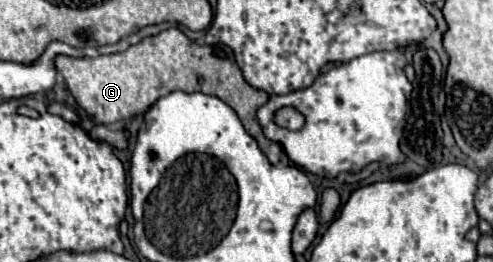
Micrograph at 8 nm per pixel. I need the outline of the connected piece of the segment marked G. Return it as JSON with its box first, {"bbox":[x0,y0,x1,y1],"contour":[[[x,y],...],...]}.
{"bbox":[56,27,280,165],"contour":[[[172,27],[154,37],[146,37],[138,45],[128,47],[124,53],[100,55],[96,59],[74,59],[60,55],[56,57],[56,69],[64,75],[68,91],[72,93],[76,103],[100,125],[112,125],[144,113],[156,99],[172,91],[200,91],[216,95],[238,113],[244,129],[258,141],[258,147],[268,157],[268,161],[272,165],[278,165],[280,161],[280,145],[266,139],[256,121],[256,111],[268,101],[268,95],[244,81],[230,47],[220,47],[218,55],[216,47],[198,47],[180,29]]]}

